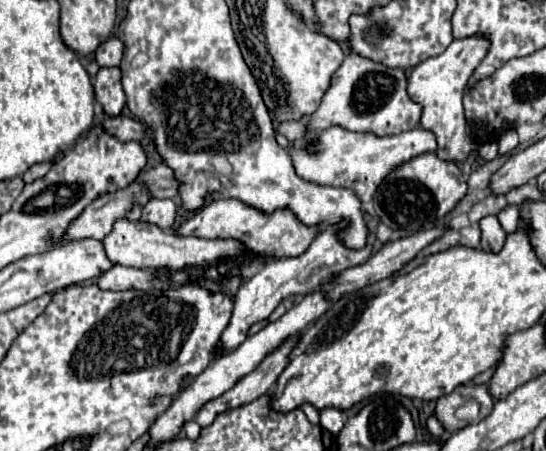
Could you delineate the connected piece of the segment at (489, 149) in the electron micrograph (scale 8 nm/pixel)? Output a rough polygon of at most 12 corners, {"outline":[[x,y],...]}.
{"outline":[[498,140],[478,146],[478,154],[488,162],[498,156]]}

